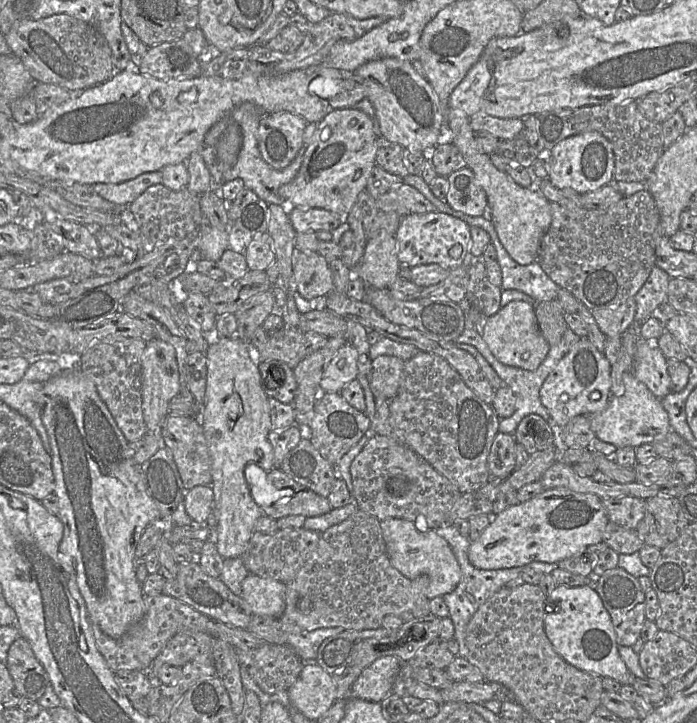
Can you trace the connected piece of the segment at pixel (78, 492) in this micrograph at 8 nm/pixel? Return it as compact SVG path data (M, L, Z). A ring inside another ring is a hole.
M80 369L64 371L44 383L42 422L48 434L52 451L52 471L55 480L54 493L59 499L58 517L64 526L62 546L74 563L76 583L85 602L90 622L98 625L106 635L112 638L119 638L125 634L130 627L140 621L146 612L142 583L140 583L136 577L135 550L145 528L152 522L161 519L160 512L145 490L141 466L137 464L131 456L131 449L129 448L128 441L118 428L107 405L100 398L94 382L83 374Z

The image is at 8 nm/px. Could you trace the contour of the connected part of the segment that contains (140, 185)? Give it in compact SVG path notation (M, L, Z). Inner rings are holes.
M161 170L140 174L134 179L117 184L94 183L92 188L102 198L116 204L127 206L139 197L148 187L162 183Z

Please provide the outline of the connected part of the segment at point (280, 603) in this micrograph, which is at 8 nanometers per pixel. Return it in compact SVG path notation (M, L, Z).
M252 573L242 582L241 597L254 615L281 616L286 607L285 593L284 583Z

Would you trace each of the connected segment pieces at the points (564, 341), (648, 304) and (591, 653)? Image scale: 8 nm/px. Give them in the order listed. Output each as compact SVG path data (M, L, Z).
M467 312L467 318L465 320L465 329L461 333L461 335L455 340L455 342L458 343L464 343L474 346L481 355L488 361L488 363L491 365L491 367L495 370L495 372L498 374L498 376L503 380L503 382L506 384L506 386L509 386L512 391L516 395L516 409L514 413L507 418L502 418L499 421L498 431L510 434L514 436L515 430L519 424L519 422L522 420L523 417L529 414L538 414L541 416L544 420L549 422L551 420L551 416L546 409L546 407L542 404L539 396L540 388L545 381L545 379L548 377L548 375L551 373L551 371L554 369L556 364L568 353L568 351L571 349L571 347L577 343L580 340L581 337L579 337L577 334L575 334L569 327L566 328L561 340L555 344L550 346L549 352L546 356L546 358L543 360L543 362L540 364L540 366L534 370L534 371L528 371L522 368L508 366L500 361L497 360L497 358L492 354L489 347L485 343L484 339L482 338L482 335L479 334L474 329L474 324L470 320Z
M654 266L641 289L634 296L636 314L633 326L642 326L661 304L667 302L670 276L661 268Z
M556 585L546 596L544 632L555 652L582 671L601 678L613 678L622 685L631 685L636 677L619 655L610 614L592 585Z

